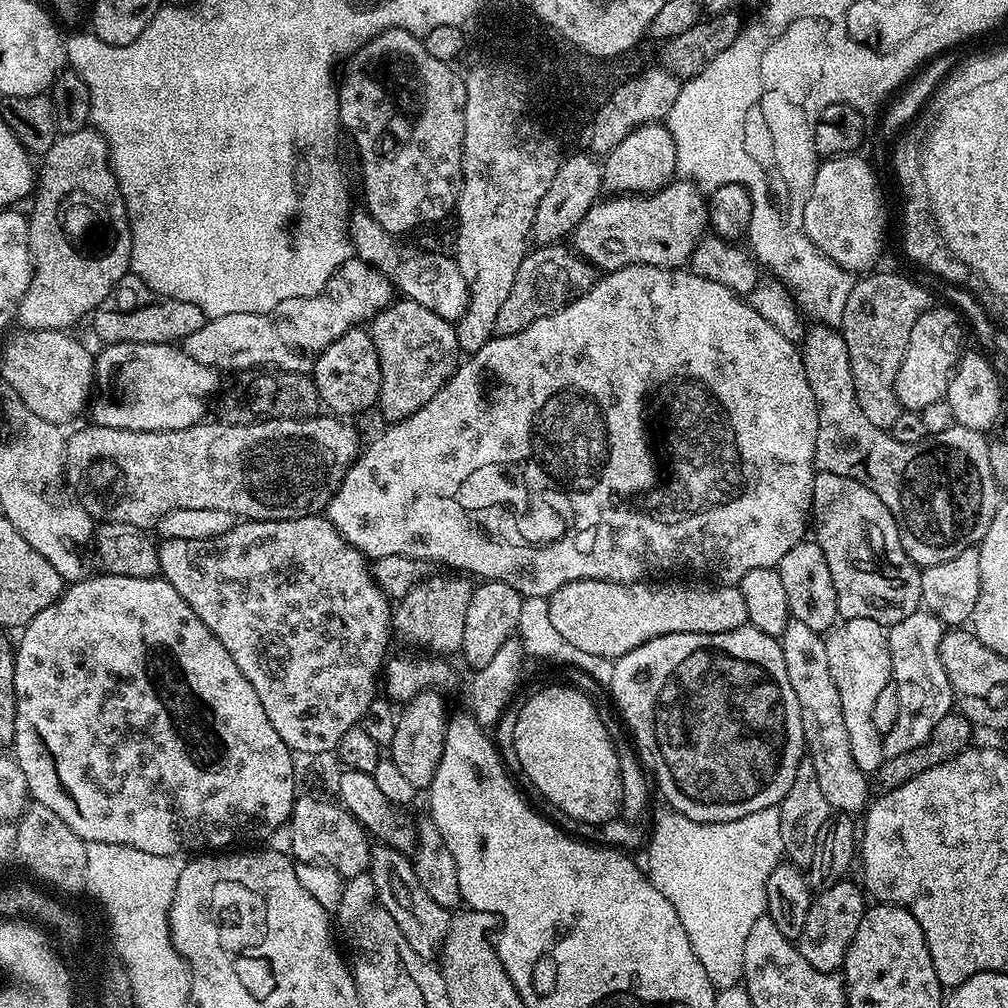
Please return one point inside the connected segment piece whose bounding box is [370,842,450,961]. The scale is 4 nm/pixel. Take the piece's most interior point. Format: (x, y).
(424, 924)

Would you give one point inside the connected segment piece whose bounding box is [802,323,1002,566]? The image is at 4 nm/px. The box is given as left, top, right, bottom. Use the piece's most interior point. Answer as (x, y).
(940, 491)

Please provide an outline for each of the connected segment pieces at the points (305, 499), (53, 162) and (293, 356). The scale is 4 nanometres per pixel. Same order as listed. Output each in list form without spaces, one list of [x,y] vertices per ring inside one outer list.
[[[317,414],[308,420],[257,420],[255,424],[222,424],[219,422],[201,422],[186,430],[166,430],[165,432],[139,432],[138,430],[118,430],[92,424],[88,428],[80,428],[67,437],[68,453],[65,458],[67,487],[74,493],[75,499],[100,522],[122,522],[135,528],[145,530],[159,525],[160,519],[172,510],[226,510],[237,518],[250,520],[296,520],[300,516],[314,516],[323,513],[332,501],[348,467],[356,461],[361,451],[360,436],[351,428],[351,423],[331,414]]]
[[[85,126],[57,135],[54,146],[43,153],[42,160],[44,165],[38,168],[38,183],[31,201],[32,212],[28,216],[32,281],[18,309],[18,324],[20,320],[19,327],[24,330],[59,332],[71,329],[71,324],[78,323],[87,312],[95,313],[105,303],[103,300],[115,290],[116,283],[124,275],[129,275],[132,231],[128,228],[128,211],[120,187],[112,173],[112,165],[108,163],[108,143],[95,128]]]
[[[349,258],[317,296],[286,298],[273,312],[226,314],[205,319],[202,330],[194,330],[194,334],[182,341],[182,347],[194,362],[217,370],[273,364],[276,367],[273,369],[280,372],[308,374],[320,353],[351,328],[367,325],[393,299],[392,284],[379,268],[359,258]]]

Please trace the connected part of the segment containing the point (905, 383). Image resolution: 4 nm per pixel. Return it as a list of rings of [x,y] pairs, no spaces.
[[[929,307],[918,318],[918,322],[914,322],[914,330],[910,330],[910,342],[902,358],[902,366],[898,366],[896,378],[896,397],[901,409],[921,412],[926,406],[930,406],[930,402],[938,402],[948,395],[948,383],[952,381],[956,363],[960,361],[965,347],[966,324],[956,308],[943,307]]]

